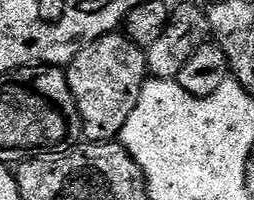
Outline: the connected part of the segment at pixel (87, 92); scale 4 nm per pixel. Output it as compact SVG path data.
M109 34L90 42L73 60L66 65L66 77L69 92L75 104L75 115L78 117L78 128L84 131L83 139L89 144L107 144L115 141L120 135L122 126L126 126L126 118L130 118L130 110L138 102L138 94L142 90L148 76L148 57L145 49L130 42L123 34Z

